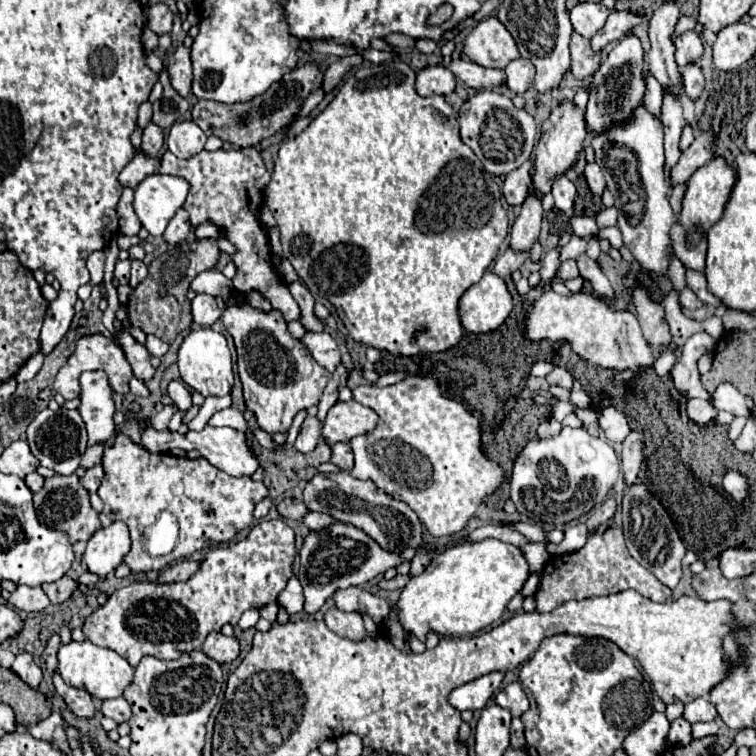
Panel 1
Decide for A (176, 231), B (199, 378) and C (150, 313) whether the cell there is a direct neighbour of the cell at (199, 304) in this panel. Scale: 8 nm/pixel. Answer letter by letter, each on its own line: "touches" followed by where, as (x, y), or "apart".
A: apart
B: touches (201, 325)
C: touches (191, 313)

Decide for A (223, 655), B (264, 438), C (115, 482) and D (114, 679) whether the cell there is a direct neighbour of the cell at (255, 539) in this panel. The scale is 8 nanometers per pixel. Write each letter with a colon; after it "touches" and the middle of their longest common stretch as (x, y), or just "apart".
A: touches (207, 635)
B: apart
C: touches (225, 544)
D: touches (113, 650)

